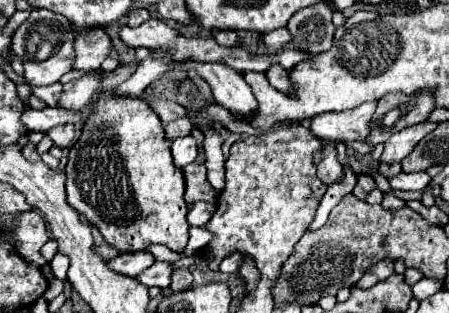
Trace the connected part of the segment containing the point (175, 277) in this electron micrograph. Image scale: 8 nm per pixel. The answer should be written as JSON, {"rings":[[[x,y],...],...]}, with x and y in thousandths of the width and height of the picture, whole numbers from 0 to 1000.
{"rings":[[[392,863],[388,875],[383,875],[383,907],[379,907],[379,920],[388,927],[388,933],[410,933],[410,927],[419,927],[423,914],[428,914],[428,875],[419,869],[419,863]]]}

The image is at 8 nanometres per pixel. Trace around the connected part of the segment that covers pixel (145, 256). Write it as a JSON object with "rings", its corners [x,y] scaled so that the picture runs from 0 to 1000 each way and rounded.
{"rings":[[[316,805],[316,812],[263,812],[258,824],[241,831],[241,856],[263,869],[263,875],[303,888],[316,863],[334,856],[343,837],[347,837],[347,824],[334,805]]]}

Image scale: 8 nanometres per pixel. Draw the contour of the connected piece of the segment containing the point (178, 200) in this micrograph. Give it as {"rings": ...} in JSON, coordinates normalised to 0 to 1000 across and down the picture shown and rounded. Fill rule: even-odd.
{"rings":[[[232,294],[218,313],[214,345],[187,396],[178,447],[156,473],[147,550],[151,652],[187,684],[209,716],[232,767],[263,805],[312,805],[267,792],[330,792],[339,780],[365,780],[388,805],[405,805],[419,780],[423,716],[414,703],[419,658],[410,645],[414,575],[410,550],[383,518],[379,460],[365,441],[365,403],[352,364],[312,313],[263,313],[249,294]]]}

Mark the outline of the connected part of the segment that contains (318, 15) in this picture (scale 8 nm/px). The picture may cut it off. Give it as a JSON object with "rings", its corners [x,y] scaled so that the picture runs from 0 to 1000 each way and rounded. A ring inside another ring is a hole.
{"rings":[[[726,6],[673,26],[646,58],[637,89],[650,115],[650,153],[682,173],[708,173],[717,160],[731,160],[744,115],[739,26]]]}

